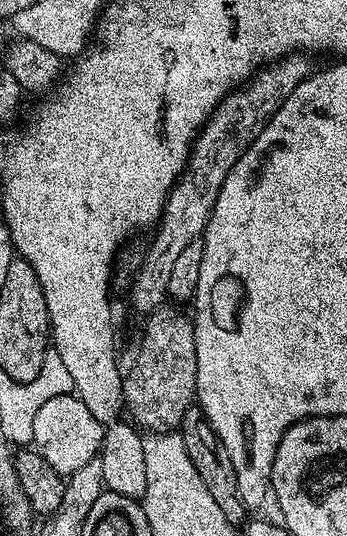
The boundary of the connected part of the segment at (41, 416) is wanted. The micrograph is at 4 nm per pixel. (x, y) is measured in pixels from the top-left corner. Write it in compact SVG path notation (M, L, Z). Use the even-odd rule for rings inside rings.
M75 394L55 396L50 398L50 402L45 402L42 410L38 410L38 415L34 417L32 444L35 451L39 452L42 458L46 458L46 462L50 462L50 466L54 466L54 470L58 470L60 476L67 478L74 474L74 470L86 466L86 462L99 457L104 430L105 425L100 424L98 418L94 418L94 414L90 414L90 410L86 410L86 406L81 402L79 396Z

